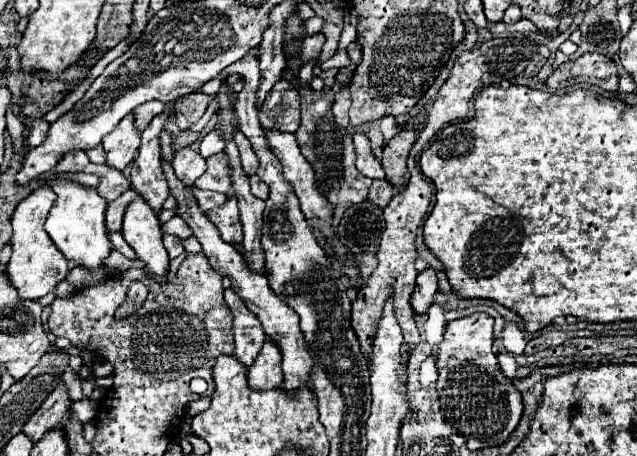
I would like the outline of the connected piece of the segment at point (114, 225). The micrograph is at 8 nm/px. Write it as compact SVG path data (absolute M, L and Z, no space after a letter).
M128 188L120 198L112 200L106 208L106 230L108 232L120 232L122 230L122 216L124 216L124 210L128 206L128 202L132 202L134 198L138 198L140 194L132 188Z

